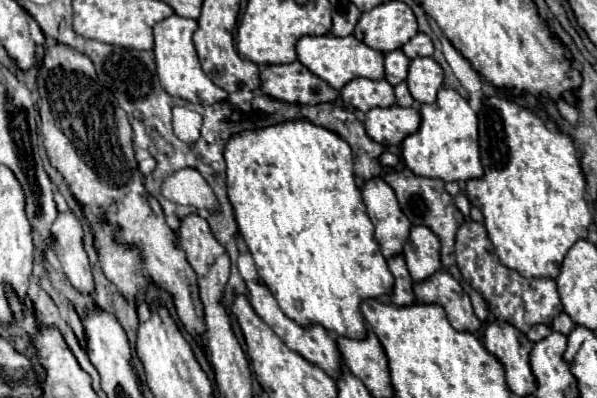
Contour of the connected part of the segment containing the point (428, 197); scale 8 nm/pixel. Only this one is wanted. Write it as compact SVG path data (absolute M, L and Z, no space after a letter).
M400 166L400 168L392 168L390 172L384 174L384 180L392 186L392 190L396 192L396 198L398 198L398 204L402 208L402 212L406 214L406 218L412 222L412 224L422 224L422 226L428 226L440 240L442 244L442 250L440 250L440 260L442 260L442 268L448 270L456 280L460 280L460 284L464 286L466 294L470 296L472 300L472 306L474 306L474 312L476 316L484 322L488 318L488 306L484 302L484 298L472 290L464 278L460 276L460 270L456 266L456 258L454 258L454 236L456 236L456 230L460 228L460 224L464 222L464 216L460 214L460 210L454 206L454 200L452 196L446 192L444 188L444 182L442 180L432 180L432 178L422 178L422 176L416 176L412 174L408 168Z

